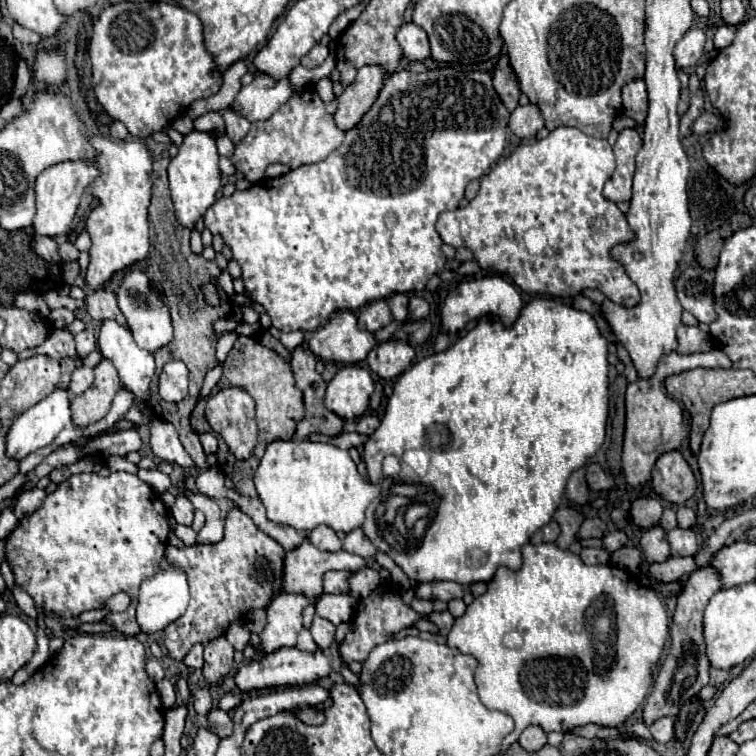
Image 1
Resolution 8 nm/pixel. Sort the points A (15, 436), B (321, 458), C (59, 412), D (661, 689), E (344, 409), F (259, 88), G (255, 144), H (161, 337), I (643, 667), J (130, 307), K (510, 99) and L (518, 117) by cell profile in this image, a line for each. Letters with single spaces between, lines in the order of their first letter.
A C
B
D
E
F
G
H J
I
K
L

